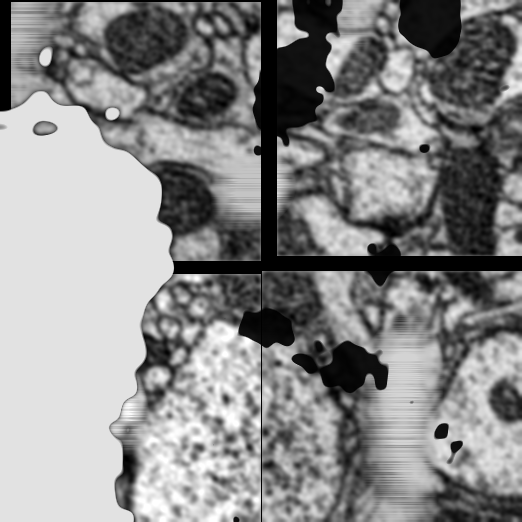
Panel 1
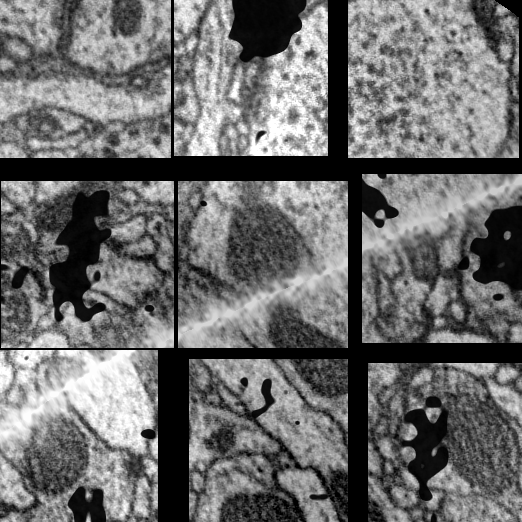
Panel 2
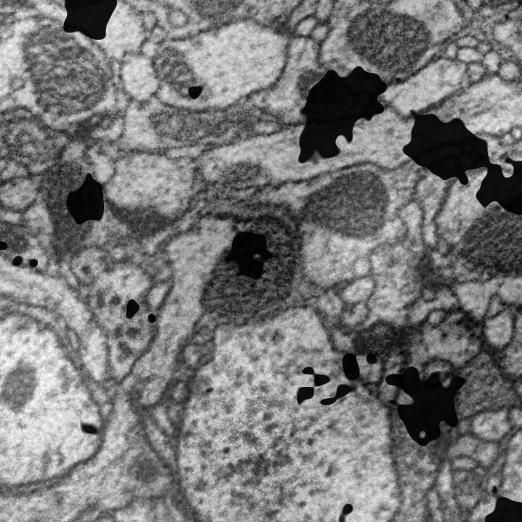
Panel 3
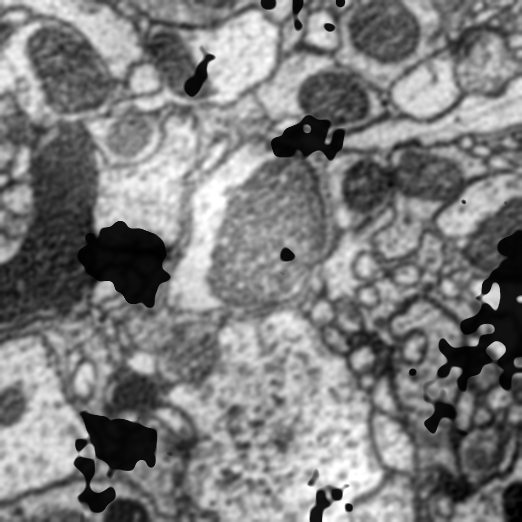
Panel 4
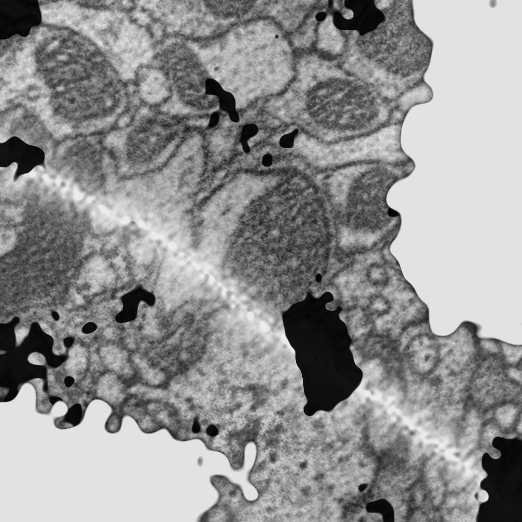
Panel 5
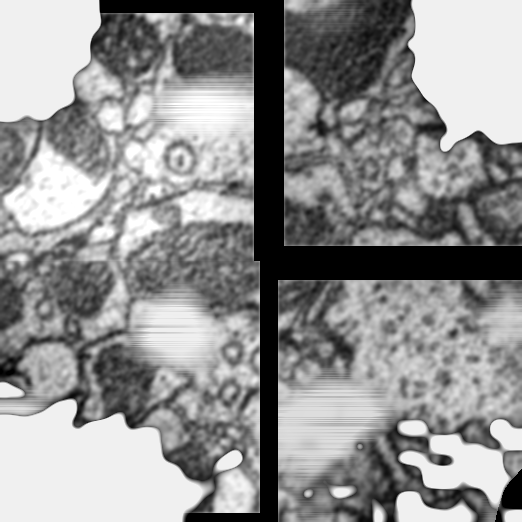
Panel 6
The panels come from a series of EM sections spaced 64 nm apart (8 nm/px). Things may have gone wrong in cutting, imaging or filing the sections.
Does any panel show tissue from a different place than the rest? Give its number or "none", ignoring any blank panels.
none

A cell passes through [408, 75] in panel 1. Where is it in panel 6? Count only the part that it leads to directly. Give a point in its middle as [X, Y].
[112, 115]

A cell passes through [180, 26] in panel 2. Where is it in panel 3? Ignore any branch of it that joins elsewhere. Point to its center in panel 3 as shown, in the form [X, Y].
[33, 419]

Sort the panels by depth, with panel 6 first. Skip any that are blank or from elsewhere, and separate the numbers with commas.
6, 4, 5, 1, 3, 2

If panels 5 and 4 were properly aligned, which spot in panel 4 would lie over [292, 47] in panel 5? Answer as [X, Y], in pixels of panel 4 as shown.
[281, 40]

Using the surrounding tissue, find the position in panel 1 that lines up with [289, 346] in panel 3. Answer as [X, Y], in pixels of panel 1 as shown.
[233, 358]

